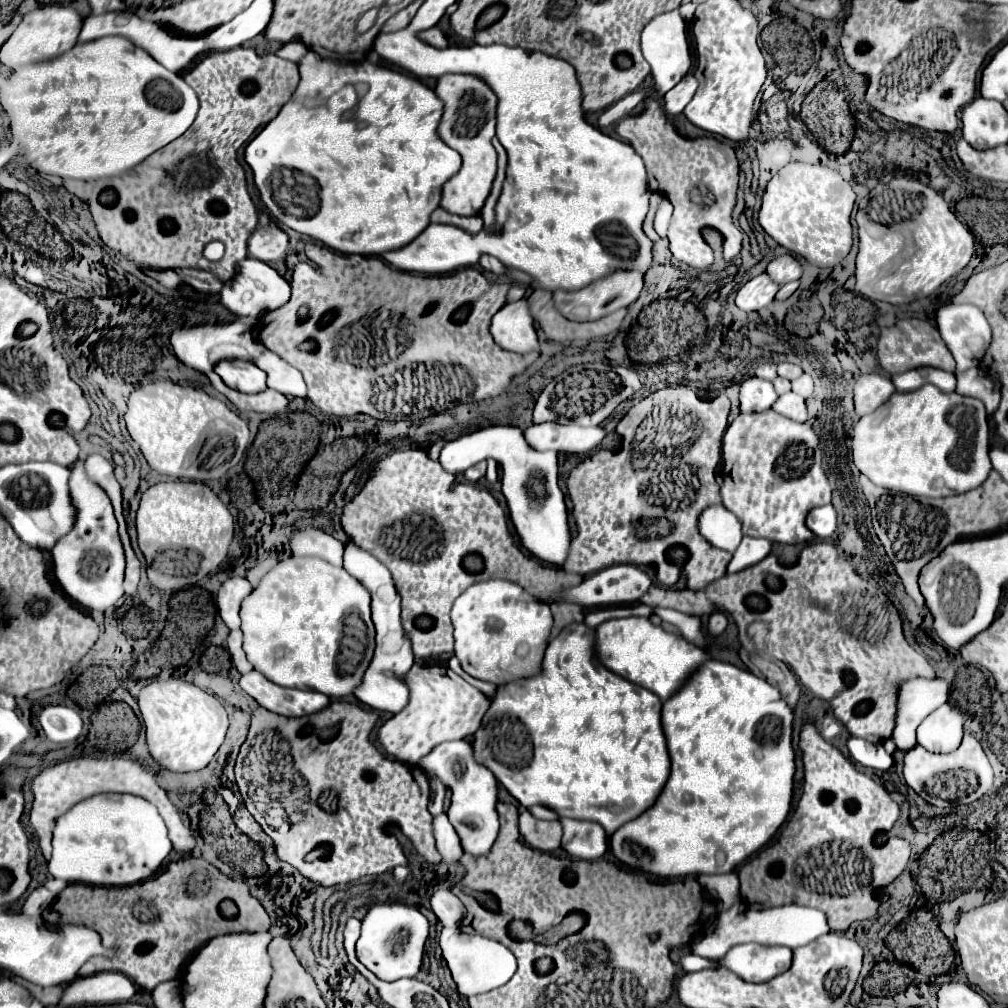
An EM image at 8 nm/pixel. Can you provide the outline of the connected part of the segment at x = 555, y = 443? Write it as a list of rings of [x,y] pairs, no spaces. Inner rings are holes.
[[[543,423],[525,429],[527,443],[537,451],[559,451],[559,453],[589,453],[595,451],[607,437],[603,427],[579,427]]]

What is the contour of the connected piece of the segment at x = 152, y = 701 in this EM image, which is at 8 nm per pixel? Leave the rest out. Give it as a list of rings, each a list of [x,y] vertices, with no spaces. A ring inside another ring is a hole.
[[[183,679],[149,683],[139,695],[139,709],[141,709],[143,725],[147,729],[147,745],[149,745],[151,757],[159,765],[163,765],[165,769],[175,771],[175,773],[191,773],[191,771],[205,769],[227,737],[229,715],[227,715],[227,709],[223,707],[223,703],[217,697],[205,693],[203,689],[199,689],[193,683],[187,683]]]

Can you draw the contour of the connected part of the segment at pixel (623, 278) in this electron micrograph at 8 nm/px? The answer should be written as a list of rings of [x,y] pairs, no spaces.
[[[613,273],[611,277],[605,277],[603,281],[595,281],[587,285],[585,289],[579,289],[573,293],[567,293],[567,291],[553,293],[553,299],[559,313],[567,317],[569,321],[597,321],[597,319],[607,317],[609,313],[615,313],[617,309],[629,307],[639,297],[641,289],[643,289],[641,273]]]

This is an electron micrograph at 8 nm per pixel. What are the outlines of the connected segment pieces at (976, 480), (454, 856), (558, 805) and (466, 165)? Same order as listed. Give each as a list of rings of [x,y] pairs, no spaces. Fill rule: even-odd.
[[[923,385],[911,393],[895,393],[891,401],[881,405],[875,413],[861,417],[853,427],[853,463],[857,469],[879,487],[923,497],[951,497],[983,483],[991,471],[989,447],[985,405],[973,397],[943,393],[935,385]]]
[[[445,813],[433,817],[433,833],[435,833],[437,849],[439,849],[441,857],[443,857],[443,861],[447,865],[457,863],[461,859],[461,855],[463,855],[463,849],[461,849],[461,843],[459,843],[459,837],[457,837],[457,833],[455,833],[455,829],[449,823]]]
[[[585,623],[567,625],[551,639],[541,675],[499,687],[483,729],[475,733],[473,753],[523,807],[543,805],[559,817],[595,821],[611,835],[657,801],[669,779],[671,761],[661,727],[661,699],[605,669],[595,659],[593,637]],[[509,737],[515,737],[515,757],[509,757]]]
[[[445,75],[437,81],[437,97],[445,103],[445,113],[439,123],[441,139],[461,153],[463,167],[453,181],[443,187],[441,207],[463,217],[479,215],[497,175],[497,151],[491,143],[495,135],[495,95],[491,89],[473,75]]]

